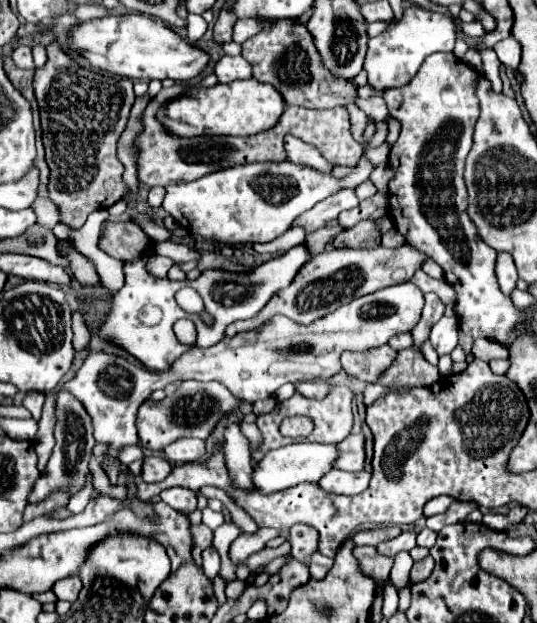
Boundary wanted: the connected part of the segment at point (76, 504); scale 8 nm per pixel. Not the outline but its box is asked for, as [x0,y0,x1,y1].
[67,474,93,514]

